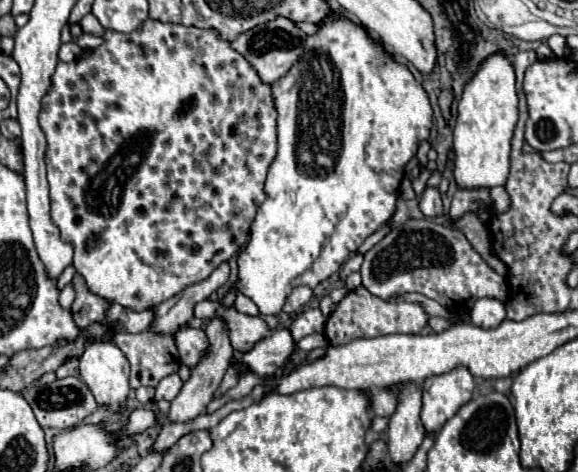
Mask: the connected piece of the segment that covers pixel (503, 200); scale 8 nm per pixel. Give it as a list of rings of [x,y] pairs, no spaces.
[[[504,185],[494,187],[490,191],[490,197],[492,197],[492,203],[494,203],[494,211],[506,211],[506,207],[510,207],[510,195],[506,195]]]

